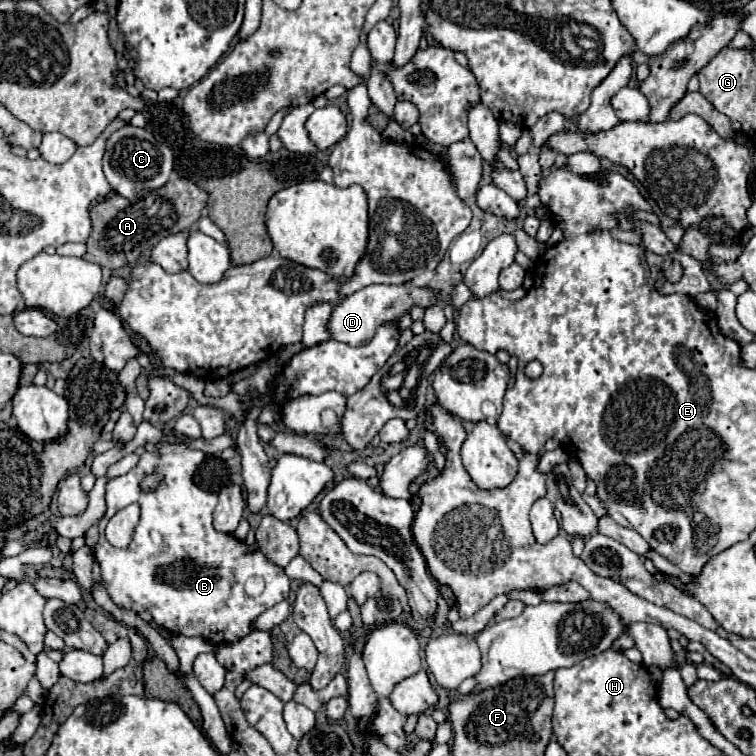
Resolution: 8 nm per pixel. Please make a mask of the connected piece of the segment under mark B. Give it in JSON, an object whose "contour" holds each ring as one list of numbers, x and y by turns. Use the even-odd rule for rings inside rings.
{"contour":[[162,441,160,453,144,453,138,461,138,465,122,475,112,479,106,485,106,505,108,511,100,521,100,539,94,549,96,559,102,569,102,583,108,589,114,603,120,607,132,609,136,613,150,611,152,619,166,627,172,633,180,635,200,635,212,645,234,645,246,635,254,631,254,621,258,615,262,615,266,609,274,607,276,603,288,599,290,595,290,577,284,573,282,567,274,565,260,549,258,543,246,545,244,541,236,539,230,533,218,533,212,525,212,513,218,503,218,495,210,491,202,491,194,483,194,473,198,465,202,463,204,453,198,449,190,449,186,443,168,443],[146,475,162,475,162,483,152,489,144,491,140,487,142,479],[130,503,140,505,140,523,134,531,132,543,126,549,112,547,104,537,104,527,110,519,110,515,116,515,120,509,124,509]]}

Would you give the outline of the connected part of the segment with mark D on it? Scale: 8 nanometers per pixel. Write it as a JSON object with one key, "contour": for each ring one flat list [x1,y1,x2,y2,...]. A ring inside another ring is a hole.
{"contour":[[370,285,370,287,364,287,356,293,352,293,340,305,334,307,330,323,328,323,328,333,334,341,346,343,350,347,360,347,360,345,366,345,374,337,374,331,376,331,378,325,394,323,398,317,408,313,412,305,430,307,432,303,434,303,434,291,424,289,424,287]]}

